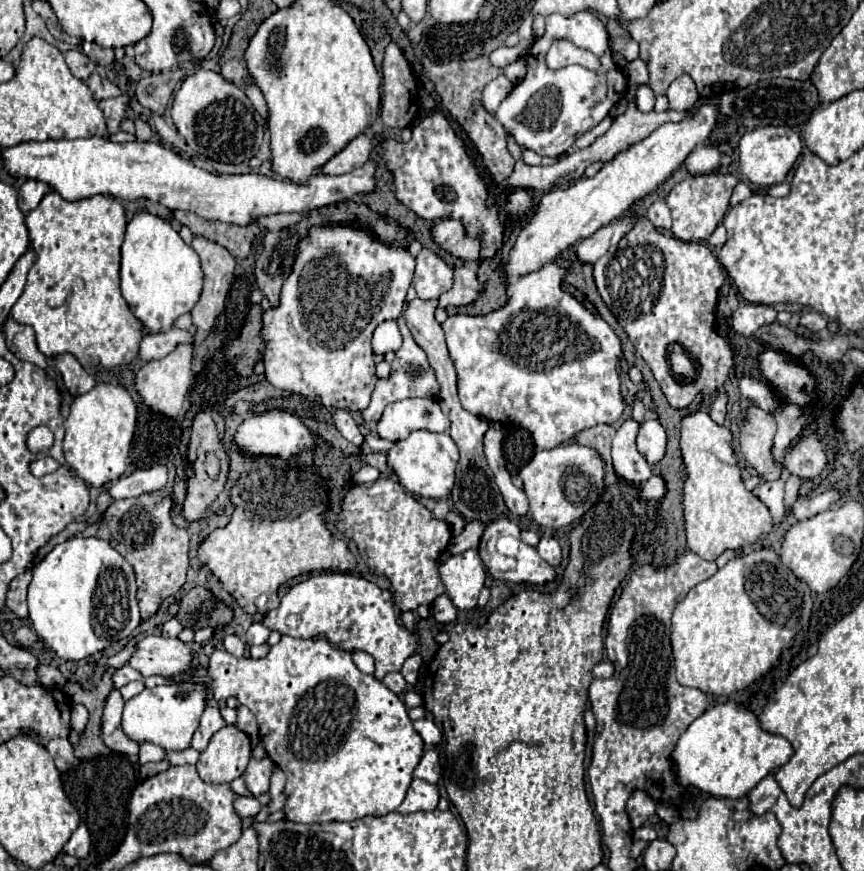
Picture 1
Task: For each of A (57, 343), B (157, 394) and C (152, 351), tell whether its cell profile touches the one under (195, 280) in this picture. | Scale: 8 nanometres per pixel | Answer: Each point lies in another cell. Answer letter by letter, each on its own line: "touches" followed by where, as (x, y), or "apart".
A: touches (119, 280)
B: apart
C: touches (159, 331)

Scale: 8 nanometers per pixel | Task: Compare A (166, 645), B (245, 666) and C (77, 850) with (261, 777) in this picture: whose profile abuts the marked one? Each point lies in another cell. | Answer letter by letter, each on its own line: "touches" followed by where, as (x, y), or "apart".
A: apart
B: touches (271, 759)
C: apart

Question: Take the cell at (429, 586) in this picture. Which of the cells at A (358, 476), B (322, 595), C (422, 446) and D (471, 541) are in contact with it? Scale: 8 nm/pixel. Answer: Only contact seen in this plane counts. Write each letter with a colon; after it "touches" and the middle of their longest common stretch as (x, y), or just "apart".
A: touches (370, 484)
B: touches (394, 602)
C: touches (403, 487)
D: touches (449, 543)

